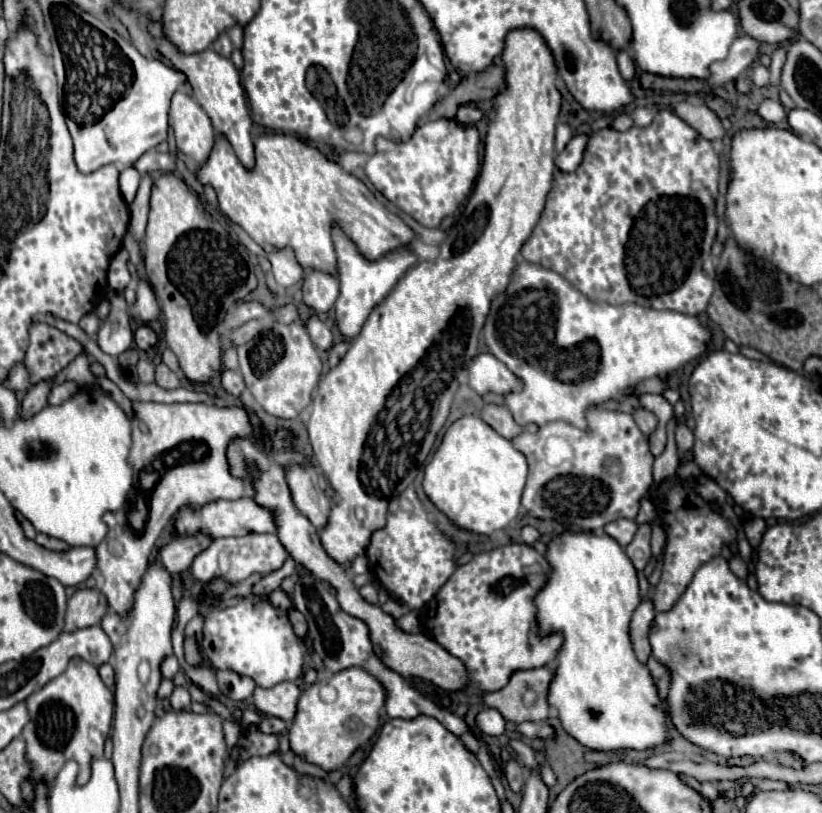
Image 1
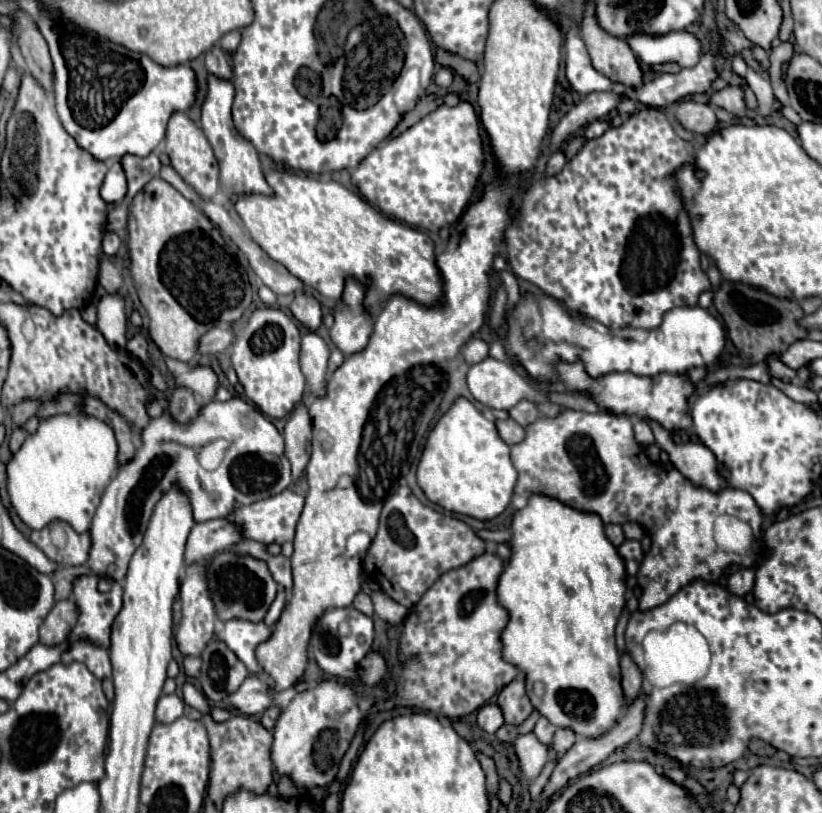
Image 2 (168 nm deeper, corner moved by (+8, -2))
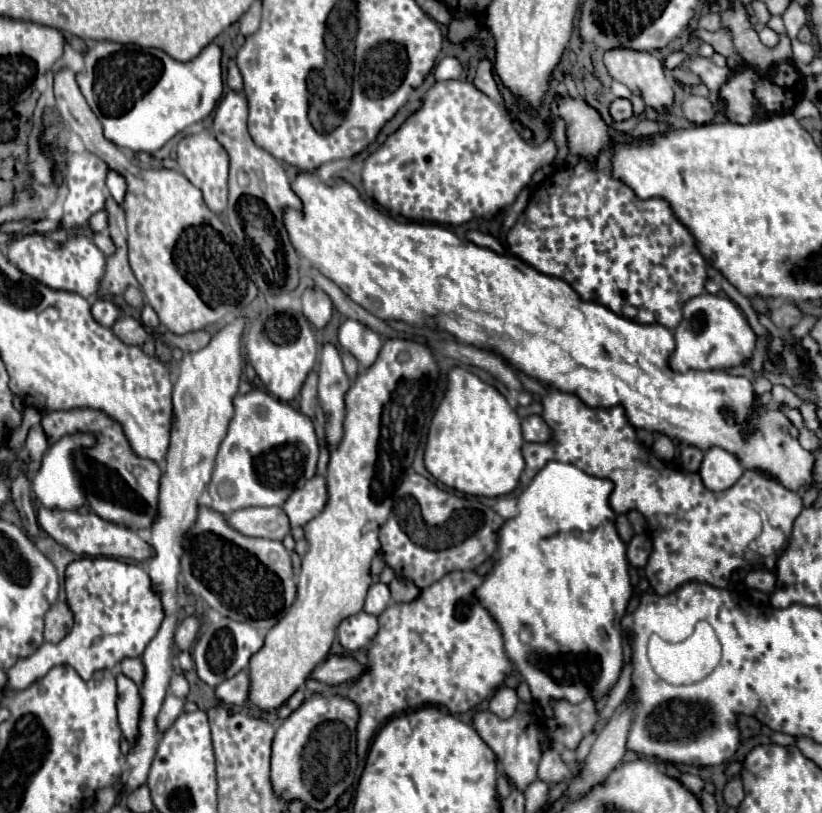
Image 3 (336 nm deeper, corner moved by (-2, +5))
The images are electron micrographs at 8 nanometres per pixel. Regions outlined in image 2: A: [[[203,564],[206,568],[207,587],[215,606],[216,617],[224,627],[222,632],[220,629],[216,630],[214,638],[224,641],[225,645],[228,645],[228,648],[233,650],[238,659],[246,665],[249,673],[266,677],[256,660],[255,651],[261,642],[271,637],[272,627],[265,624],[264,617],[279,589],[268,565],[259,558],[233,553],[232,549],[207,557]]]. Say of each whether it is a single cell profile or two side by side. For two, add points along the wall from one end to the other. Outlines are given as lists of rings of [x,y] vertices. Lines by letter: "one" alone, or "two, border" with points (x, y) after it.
A: two, border (263, 621), (254, 622), (232, 618), (223, 624)

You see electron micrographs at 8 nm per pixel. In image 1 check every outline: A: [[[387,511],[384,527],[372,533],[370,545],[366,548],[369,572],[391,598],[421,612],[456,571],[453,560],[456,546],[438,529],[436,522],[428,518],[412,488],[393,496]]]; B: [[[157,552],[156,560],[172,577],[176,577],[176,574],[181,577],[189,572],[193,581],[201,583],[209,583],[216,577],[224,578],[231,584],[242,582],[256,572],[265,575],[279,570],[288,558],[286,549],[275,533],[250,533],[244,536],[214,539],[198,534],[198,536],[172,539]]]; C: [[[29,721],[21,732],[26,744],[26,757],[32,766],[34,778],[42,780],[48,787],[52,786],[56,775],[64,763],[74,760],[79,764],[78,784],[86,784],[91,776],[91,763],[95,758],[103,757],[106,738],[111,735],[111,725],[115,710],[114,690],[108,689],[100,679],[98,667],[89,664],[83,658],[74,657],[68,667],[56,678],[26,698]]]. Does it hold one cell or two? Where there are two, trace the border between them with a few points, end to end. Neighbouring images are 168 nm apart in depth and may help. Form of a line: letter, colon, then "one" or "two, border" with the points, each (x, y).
A: one
B: two, border (211, 539), (209, 544), (192, 561), (189, 572)
C: one

